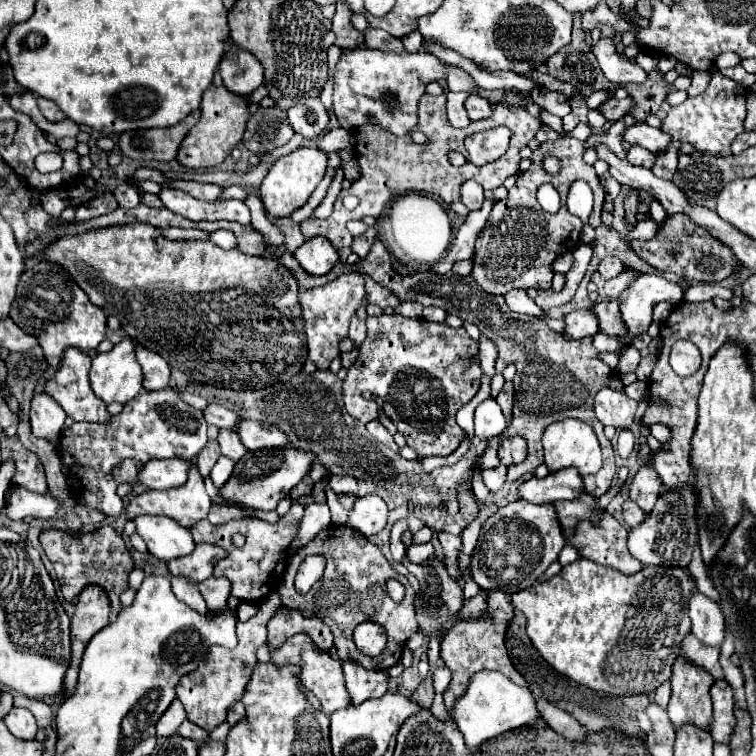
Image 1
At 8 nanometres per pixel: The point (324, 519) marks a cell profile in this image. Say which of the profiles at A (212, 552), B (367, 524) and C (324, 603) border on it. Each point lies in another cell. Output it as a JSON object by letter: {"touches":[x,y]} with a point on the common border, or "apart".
{"A":"apart","B":"apart","C":{"touches":[312,539]}}

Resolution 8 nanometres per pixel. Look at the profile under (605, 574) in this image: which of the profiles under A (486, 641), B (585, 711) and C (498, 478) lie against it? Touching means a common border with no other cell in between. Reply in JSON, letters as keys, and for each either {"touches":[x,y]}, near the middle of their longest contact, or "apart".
{"A":{"touches":[511,602]},"B":{"touches":[564,674]},"C":"apart"}

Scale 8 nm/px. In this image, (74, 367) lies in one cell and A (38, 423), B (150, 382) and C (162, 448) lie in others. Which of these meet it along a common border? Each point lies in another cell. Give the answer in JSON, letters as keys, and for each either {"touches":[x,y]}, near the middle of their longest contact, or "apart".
{"A":{"touches":[56,402]},"B":"apart","C":{"touches":[93,421]}}

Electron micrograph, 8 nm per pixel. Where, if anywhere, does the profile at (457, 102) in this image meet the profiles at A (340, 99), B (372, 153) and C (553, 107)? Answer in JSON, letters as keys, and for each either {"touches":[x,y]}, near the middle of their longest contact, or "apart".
{"A":{"touches":[459,91]},"B":{"touches":[448,117]},"C":"apart"}

